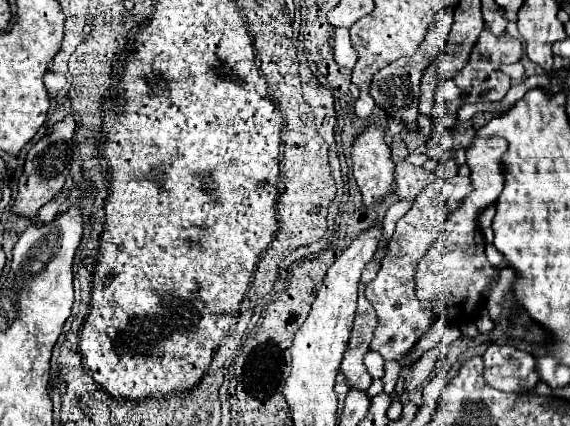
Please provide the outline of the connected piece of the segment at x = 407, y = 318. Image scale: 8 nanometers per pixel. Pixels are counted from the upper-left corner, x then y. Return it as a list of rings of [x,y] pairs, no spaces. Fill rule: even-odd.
[[[455,175],[453,179],[435,179],[429,183],[413,201],[413,207],[407,211],[405,217],[397,221],[397,229],[393,239],[389,241],[387,255],[381,261],[381,269],[377,277],[365,287],[365,299],[373,305],[377,313],[377,327],[373,331],[373,341],[371,349],[381,353],[385,361],[401,361],[403,365],[411,365],[419,357],[409,357],[417,341],[421,339],[423,333],[429,331],[429,327],[435,323],[439,313],[435,309],[443,309],[437,303],[429,301],[419,301],[415,297],[415,269],[419,259],[425,255],[429,245],[439,237],[443,231],[441,225],[445,221],[445,215],[451,213],[471,193],[471,181],[469,177]],[[443,215],[443,217],[441,217]]]

